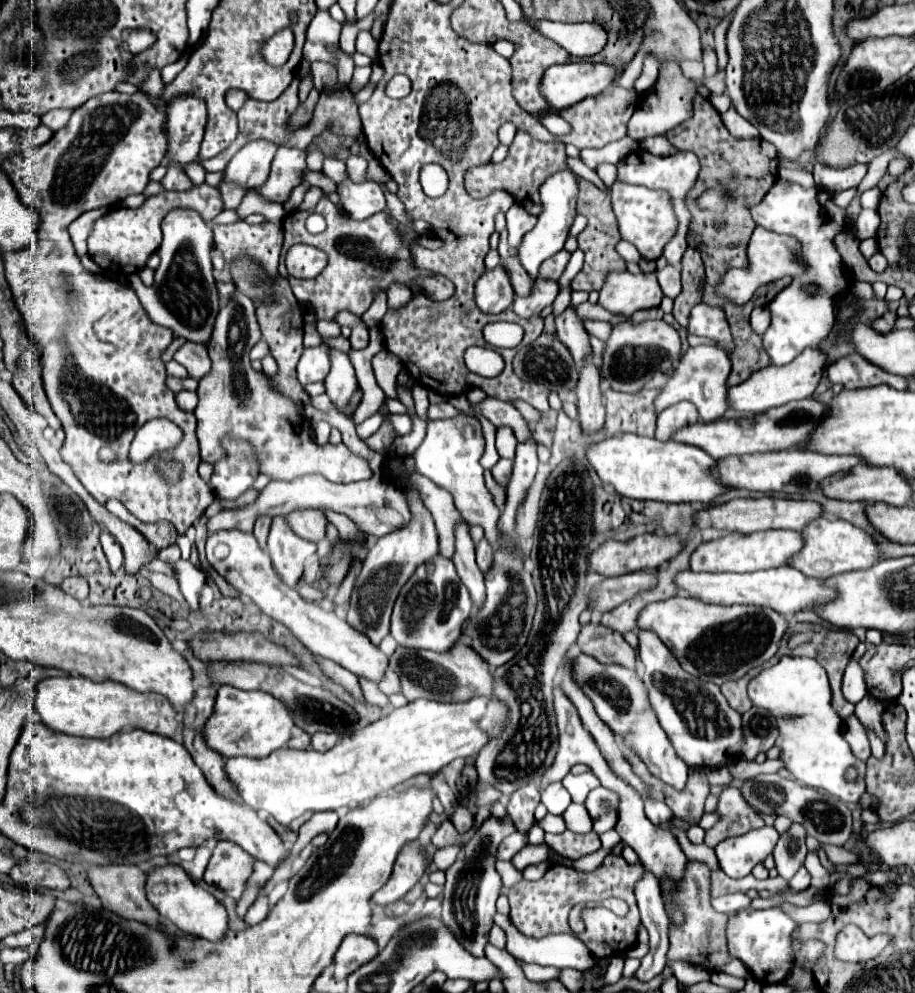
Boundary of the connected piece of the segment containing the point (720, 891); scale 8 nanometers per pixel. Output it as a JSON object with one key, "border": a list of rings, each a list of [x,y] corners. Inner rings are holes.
{"border":[[[720,869],[710,875],[710,897],[720,897],[728,893],[748,893],[750,889],[766,889],[764,881],[754,879],[754,875],[746,875],[742,879],[730,879]]]}

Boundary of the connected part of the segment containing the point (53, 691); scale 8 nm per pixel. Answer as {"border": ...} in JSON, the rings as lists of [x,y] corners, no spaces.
{"border":[[[50,677],[36,683],[34,691],[34,707],[46,727],[56,733],[64,735],[78,735],[78,737],[96,737],[106,739],[118,731],[132,731],[144,729],[158,735],[172,737],[178,729],[176,711],[156,693],[138,693],[120,683],[110,679],[106,681],[92,681],[88,677]]]}

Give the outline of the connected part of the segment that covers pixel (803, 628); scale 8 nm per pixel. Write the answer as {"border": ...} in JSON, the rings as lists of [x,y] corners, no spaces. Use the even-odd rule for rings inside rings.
{"border":[[[796,623],[792,625],[792,629],[786,633],[784,641],[782,641],[782,647],[780,651],[776,653],[776,659],[782,657],[782,655],[800,655],[800,657],[810,657],[810,659],[816,659],[828,673],[828,679],[830,679],[830,687],[832,687],[832,707],[836,709],[836,713],[842,717],[842,719],[848,719],[850,715],[854,715],[854,705],[850,701],[844,699],[842,695],[842,675],[844,675],[844,667],[848,665],[848,659],[852,657],[856,645],[858,645],[858,637],[850,631],[840,631],[840,629],[830,629],[830,627],[824,627],[824,625],[814,625],[814,623]],[[796,633],[802,633],[804,635],[804,641],[790,649],[788,647],[788,639],[790,635],[796,635]]]}

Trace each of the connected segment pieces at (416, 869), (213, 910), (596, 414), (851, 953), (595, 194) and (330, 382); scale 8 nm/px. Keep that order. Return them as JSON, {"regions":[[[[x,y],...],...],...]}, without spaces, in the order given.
{"regions":[[[[418,841],[408,843],[398,855],[388,883],[372,895],[372,901],[376,905],[390,905],[390,903],[400,901],[424,875],[428,867],[428,861],[424,855],[426,853],[418,845]]],[[[164,865],[148,871],[146,897],[160,913],[160,917],[174,923],[180,931],[204,937],[208,941],[220,939],[226,931],[226,925],[228,925],[226,909],[214,899],[214,895],[210,895],[200,885],[192,883],[192,879],[186,875],[186,871],[180,865]]],[[[588,359],[578,381],[578,421],[584,433],[596,433],[604,427],[604,403],[600,393],[600,371]]],[[[848,924],[836,939],[835,957],[842,961],[868,963],[876,959],[890,941],[892,937],[884,933],[869,938],[856,925]]],[[[582,179],[580,181],[580,187],[578,187],[576,213],[578,215],[584,215],[588,219],[588,225],[578,235],[578,249],[584,251],[584,267],[572,279],[570,285],[572,285],[574,291],[588,291],[588,293],[590,291],[600,291],[606,273],[610,273],[610,271],[624,271],[624,259],[616,251],[616,243],[620,241],[620,233],[618,233],[618,223],[616,223],[612,205],[610,205],[610,197],[606,193],[602,193],[590,181]]],[[[330,349],[330,373],[326,377],[326,395],[332,399],[332,403],[336,405],[336,409],[344,411],[344,407],[348,405],[352,393],[358,387],[356,375],[354,375],[354,367],[348,359],[348,355],[344,351],[338,349]]]]}

